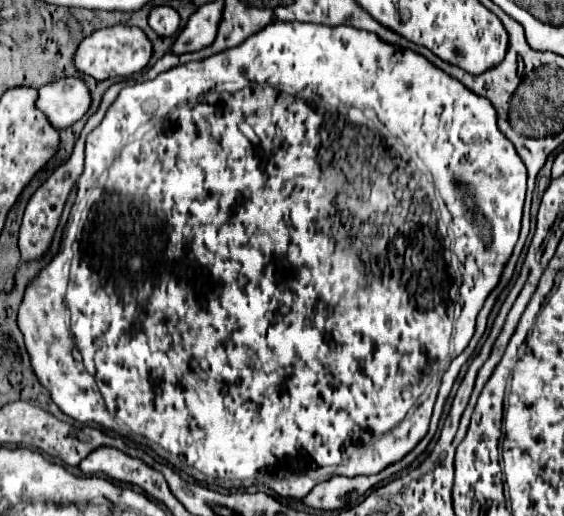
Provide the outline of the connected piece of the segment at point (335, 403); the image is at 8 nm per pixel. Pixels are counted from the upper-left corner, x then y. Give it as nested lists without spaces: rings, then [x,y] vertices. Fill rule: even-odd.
[[[273,21],[237,47],[215,53],[201,61],[177,65],[161,73],[153,81],[123,87],[101,125],[89,133],[85,149],[85,171],[77,181],[79,189],[71,211],[73,215],[79,215],[79,233],[73,245],[75,259],[71,265],[69,287],[65,273],[67,257],[65,253],[59,253],[27,287],[23,303],[19,307],[19,329],[25,337],[33,371],[39,377],[41,385],[49,389],[51,399],[61,407],[65,415],[73,417],[79,423],[97,423],[117,433],[121,421],[127,425],[129,433],[133,431],[145,435],[149,441],[159,443],[165,451],[181,457],[187,465],[199,469],[213,479],[245,481],[245,487],[267,487],[279,481],[283,497],[301,499],[313,489],[315,481],[321,483],[333,475],[375,475],[387,465],[403,459],[425,437],[441,375],[451,363],[451,357],[447,355],[451,347],[451,331],[455,329],[459,313],[467,313],[467,309],[471,309],[471,333],[475,333],[475,317],[487,295],[499,283],[501,271],[511,257],[511,251],[519,237],[525,183],[525,165],[517,155],[513,143],[499,131],[493,105],[487,103],[485,97],[471,93],[455,77],[443,73],[423,55],[411,49],[401,49],[399,45],[387,45],[383,39],[375,37],[375,33],[351,29],[349,25],[329,27],[299,21]],[[323,175],[333,175],[339,187],[343,187],[347,201],[323,201]],[[79,193],[87,193],[87,197],[79,201]],[[467,197],[475,199],[477,207],[487,217],[491,239],[485,239],[483,229],[475,225],[475,213],[469,219],[465,211]],[[439,204],[446,204],[453,217],[451,231],[457,239],[457,257],[461,261],[463,277],[463,283],[459,287],[459,301],[451,301],[451,289],[455,285],[455,279],[449,265],[449,233],[447,229],[443,229]],[[65,299],[71,309],[71,331],[67,325]],[[461,301],[463,305],[467,305],[467,309],[459,309]],[[75,345],[83,355],[85,369],[95,375],[99,389],[93,383],[91,387],[87,387],[87,377],[73,359]],[[423,393],[427,395],[427,399],[413,409],[417,397]]]

